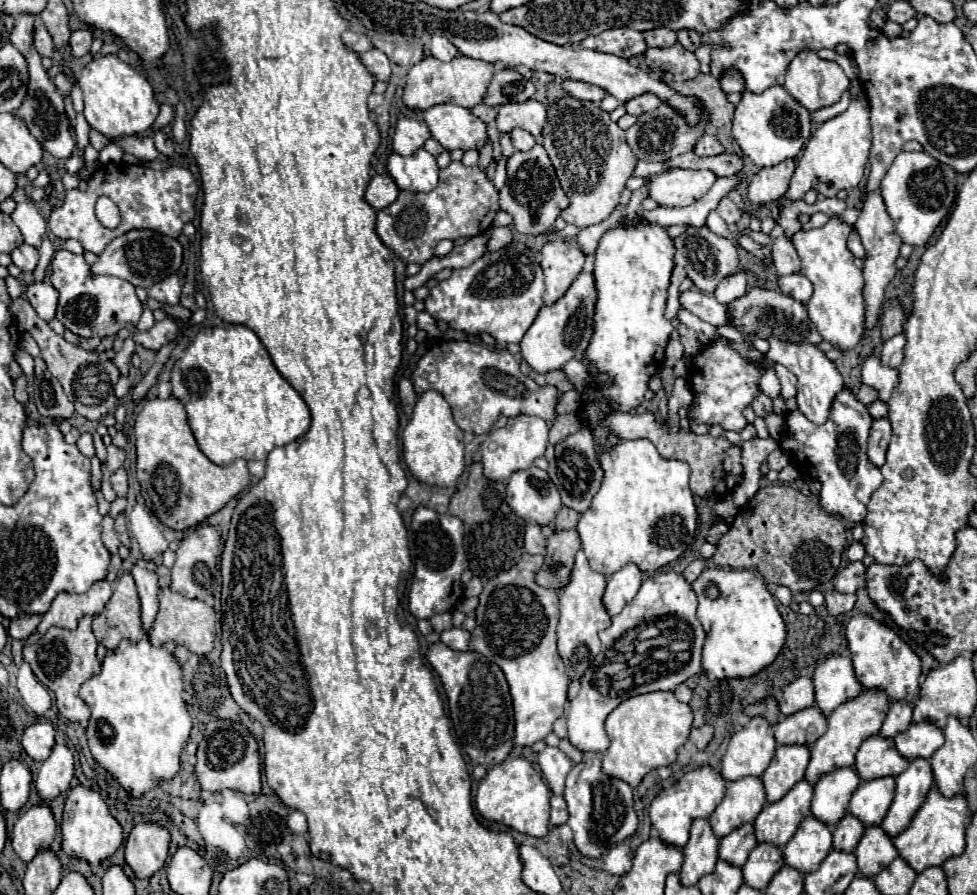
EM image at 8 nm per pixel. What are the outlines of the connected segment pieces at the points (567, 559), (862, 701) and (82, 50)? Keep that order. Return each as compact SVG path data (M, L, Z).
M574 528L554 532L548 538L546 562L536 574L536 582L546 588L562 588L568 582L574 566L574 556L580 550L580 536Z
M872 688L872 690L864 690L860 692L856 698L842 702L830 716L828 716L828 730L824 736L820 736L812 746L812 758L806 770L806 780L808 782L816 782L822 774L834 770L834 768L842 768L842 766L852 766L854 764L854 756L860 748L860 744L872 736L878 734L878 730L882 728L882 722L886 718L886 710L890 706L890 698L886 696L884 690Z
M80 28L80 30L72 32L72 36L70 36L70 54L72 56L88 54L90 46L92 46L92 32L90 32L90 28Z

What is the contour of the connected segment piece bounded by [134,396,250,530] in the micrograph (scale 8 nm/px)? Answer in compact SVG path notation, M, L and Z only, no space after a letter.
M174 396L148 398L136 416L136 474L142 496L154 514L174 530L186 530L218 512L228 500L238 496L250 482L246 460L238 458L230 466L212 464L198 448L188 426L186 408Z

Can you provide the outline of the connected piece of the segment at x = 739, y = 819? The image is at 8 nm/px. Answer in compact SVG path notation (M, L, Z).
M746 776L728 784L724 800L710 816L710 824L718 838L730 834L744 822L752 822L766 804L766 790L762 778Z

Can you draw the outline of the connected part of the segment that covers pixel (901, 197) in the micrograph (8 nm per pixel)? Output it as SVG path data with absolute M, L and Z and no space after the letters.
M900 152L882 180L882 198L902 242L924 246L956 198L956 172L926 152Z

